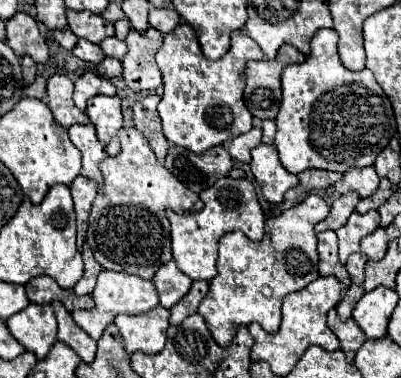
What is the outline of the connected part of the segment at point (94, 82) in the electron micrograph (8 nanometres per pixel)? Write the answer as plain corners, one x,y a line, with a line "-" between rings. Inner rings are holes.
88,71
88,73
80,75
78,81
74,83
74,103
82,111
86,111
86,101
94,95
100,95
100,93
102,95
116,95
116,87
108,79
100,77
96,73

